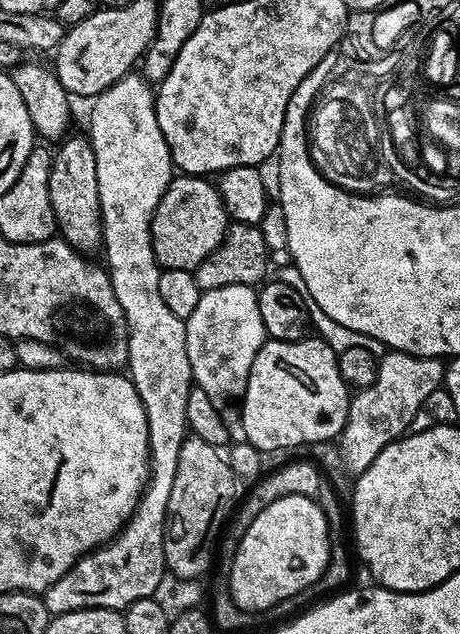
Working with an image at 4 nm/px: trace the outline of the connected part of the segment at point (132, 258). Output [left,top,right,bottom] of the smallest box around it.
[42,72,194,616]

